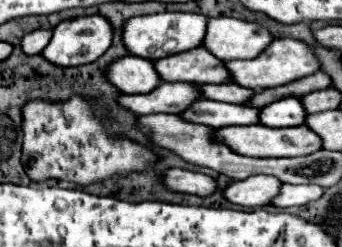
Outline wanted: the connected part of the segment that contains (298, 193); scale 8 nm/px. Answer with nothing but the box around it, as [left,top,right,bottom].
[272,184,324,208]

